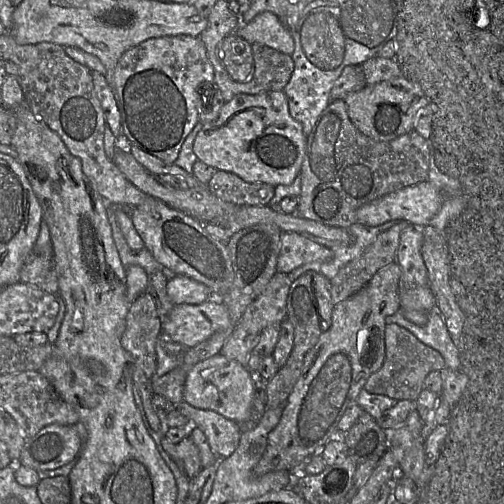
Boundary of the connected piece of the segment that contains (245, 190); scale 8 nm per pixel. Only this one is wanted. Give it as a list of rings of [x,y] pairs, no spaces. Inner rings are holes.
[[[217,170],[207,188],[219,199],[240,206],[265,206],[274,196],[274,187],[266,183],[248,183],[237,175]]]

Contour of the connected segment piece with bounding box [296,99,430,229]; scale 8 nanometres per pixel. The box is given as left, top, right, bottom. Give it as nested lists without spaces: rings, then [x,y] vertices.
[[[334,99],[307,135],[296,214],[327,226],[347,229],[357,223],[356,213],[362,205],[428,180],[429,157],[429,140],[416,131],[390,141],[373,140],[352,123],[344,99]]]

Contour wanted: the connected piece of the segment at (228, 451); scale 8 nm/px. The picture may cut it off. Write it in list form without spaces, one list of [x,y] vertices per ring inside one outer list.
[[[182,401],[173,405],[190,422],[203,430],[211,451],[218,458],[230,456],[237,448],[240,440],[239,424],[227,419],[217,412],[192,407]]]

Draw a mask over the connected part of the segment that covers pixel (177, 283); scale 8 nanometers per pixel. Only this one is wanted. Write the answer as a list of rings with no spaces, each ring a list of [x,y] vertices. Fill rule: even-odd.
[[[183,275],[170,276],[166,284],[166,291],[174,306],[201,304],[212,297],[206,285]]]

